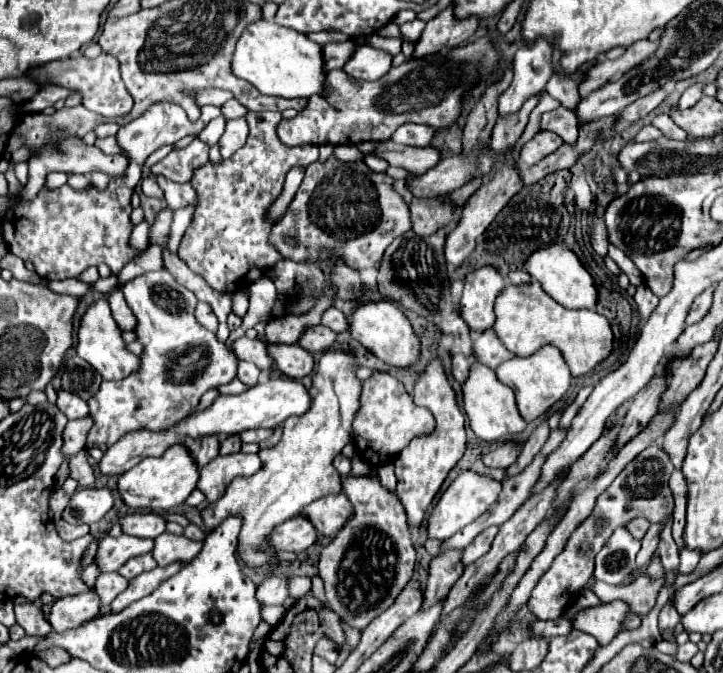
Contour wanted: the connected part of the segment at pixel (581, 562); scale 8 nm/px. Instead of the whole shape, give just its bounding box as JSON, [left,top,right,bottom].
[528,445,678,619]

